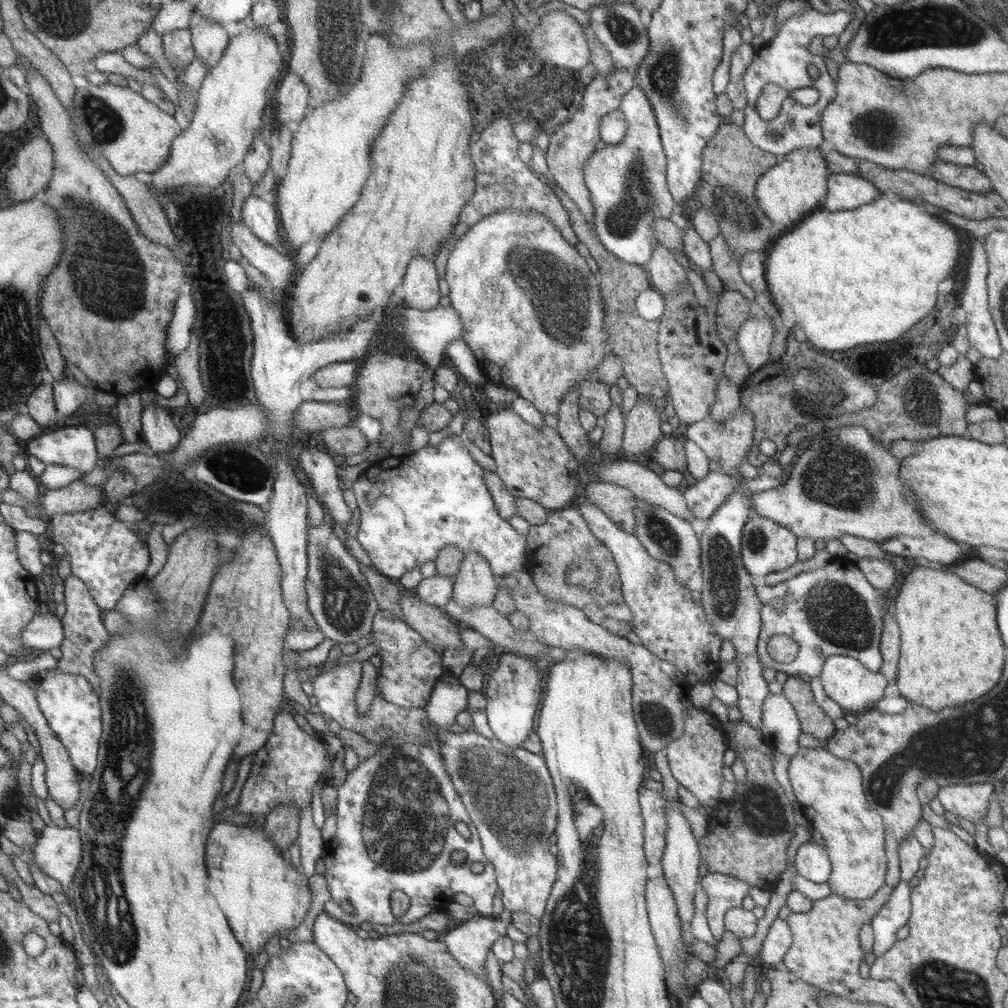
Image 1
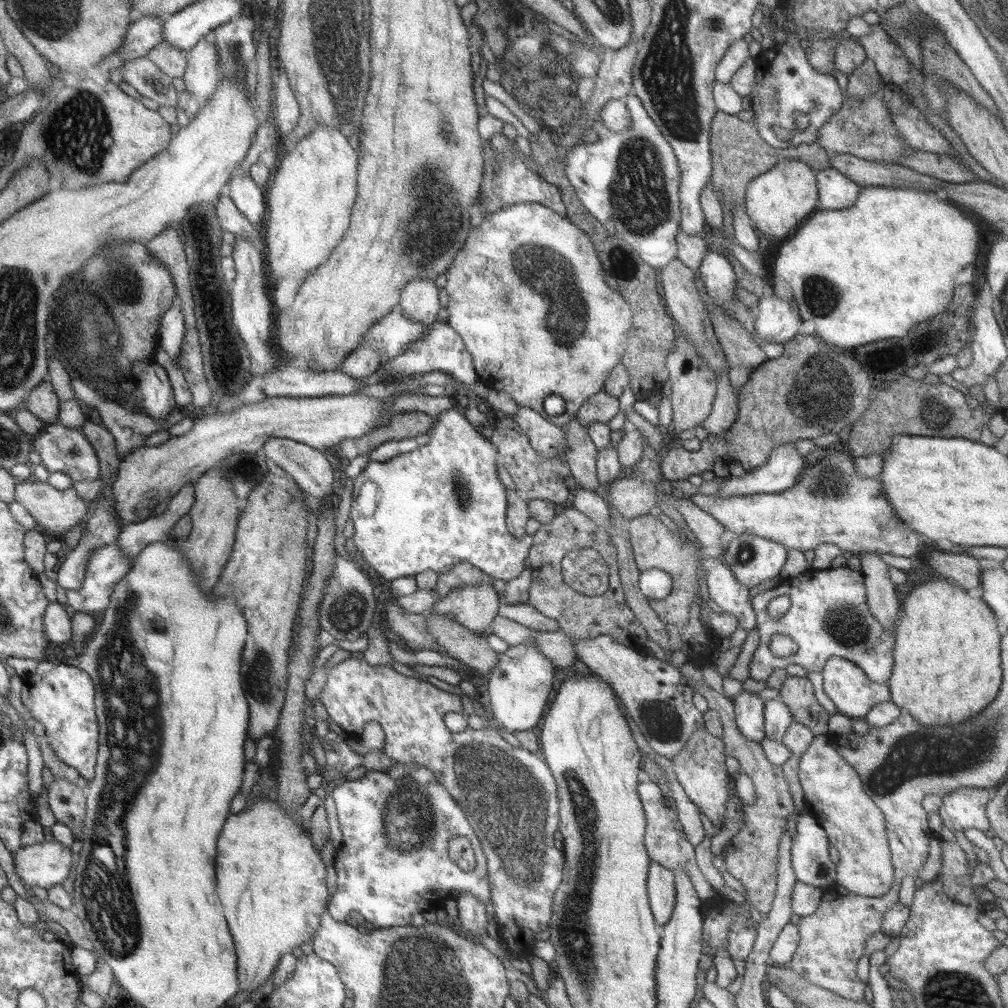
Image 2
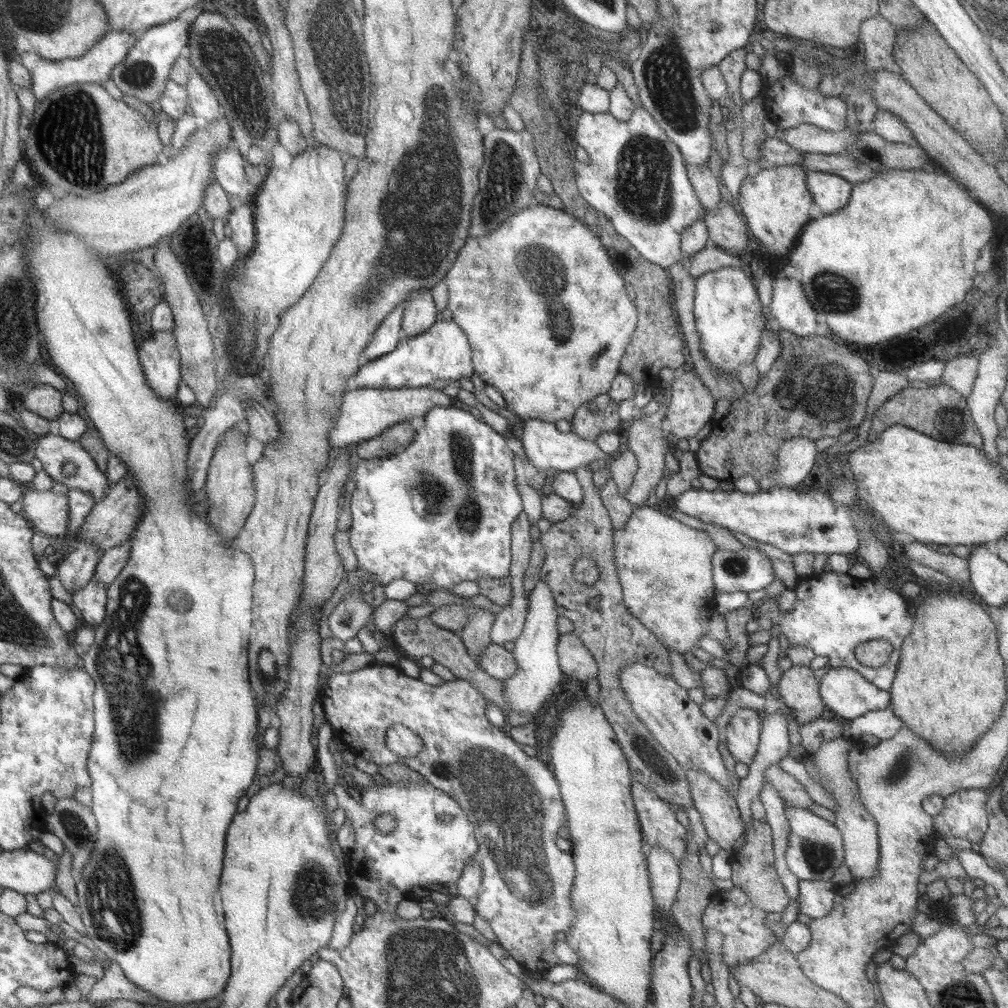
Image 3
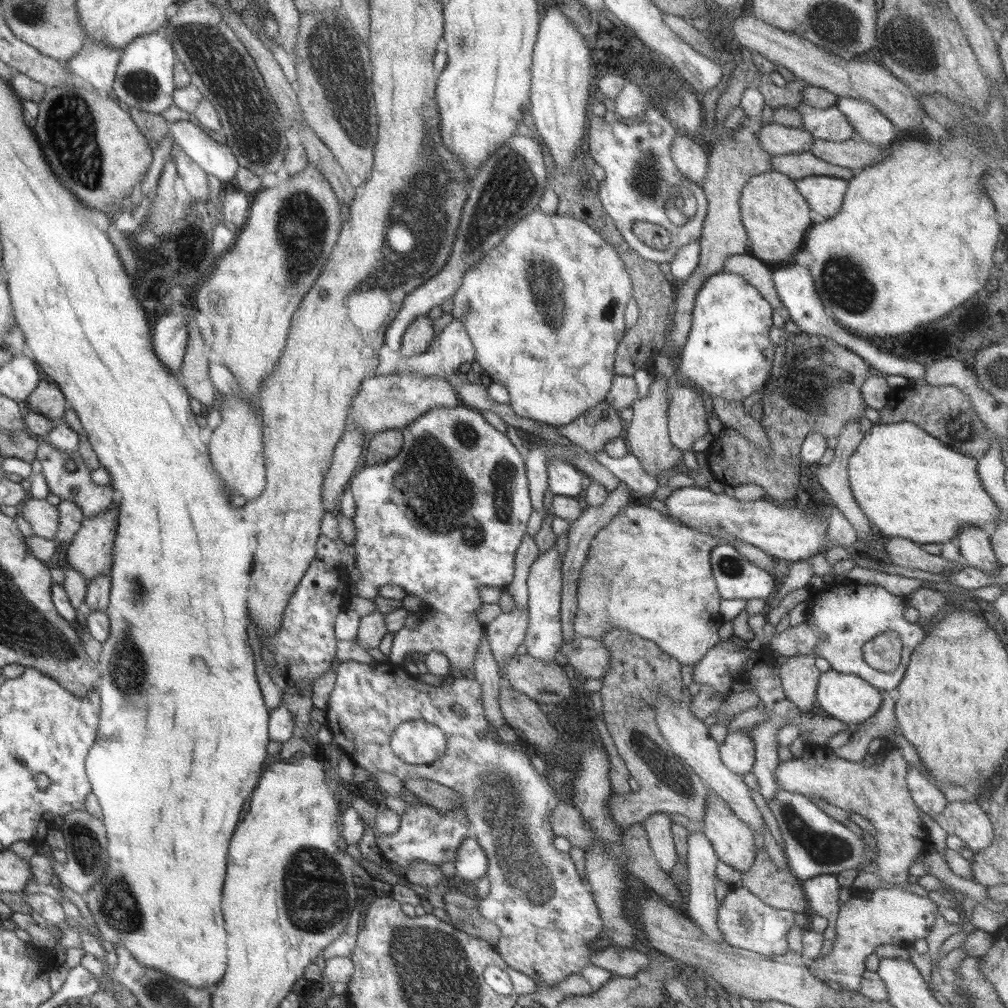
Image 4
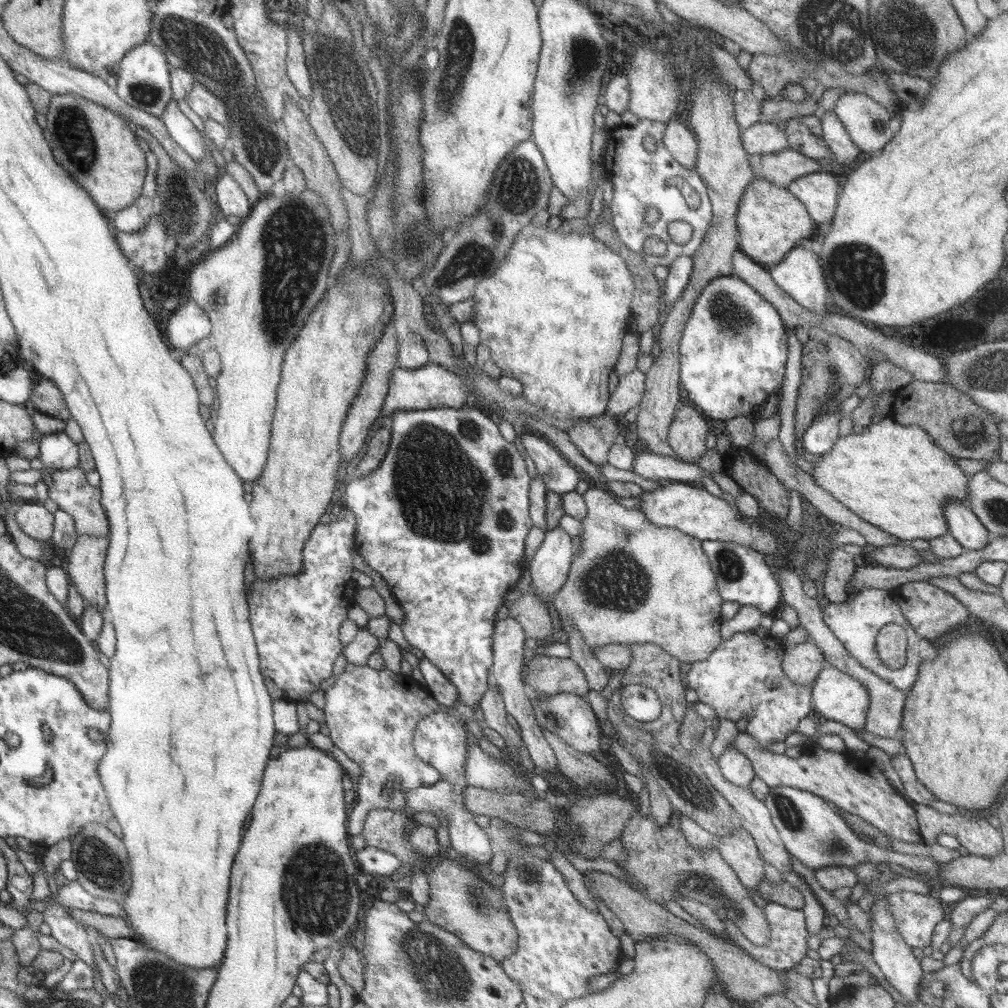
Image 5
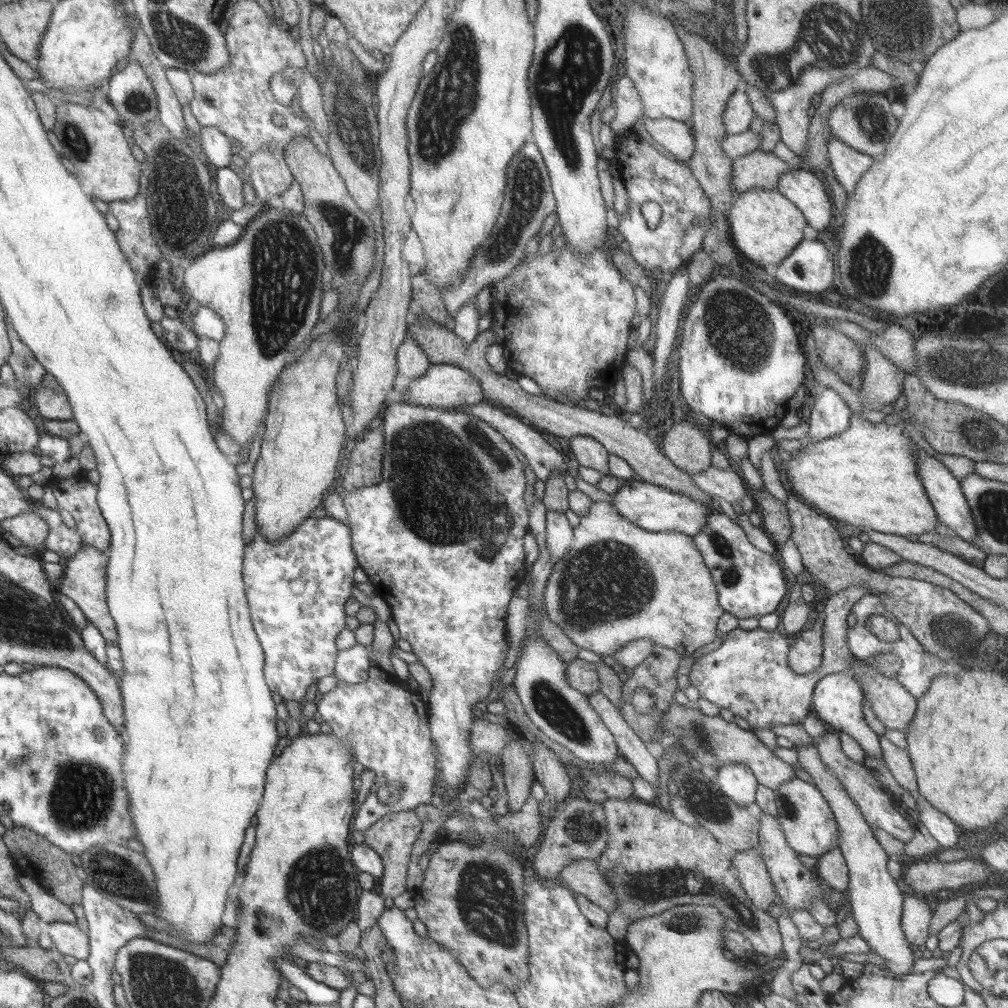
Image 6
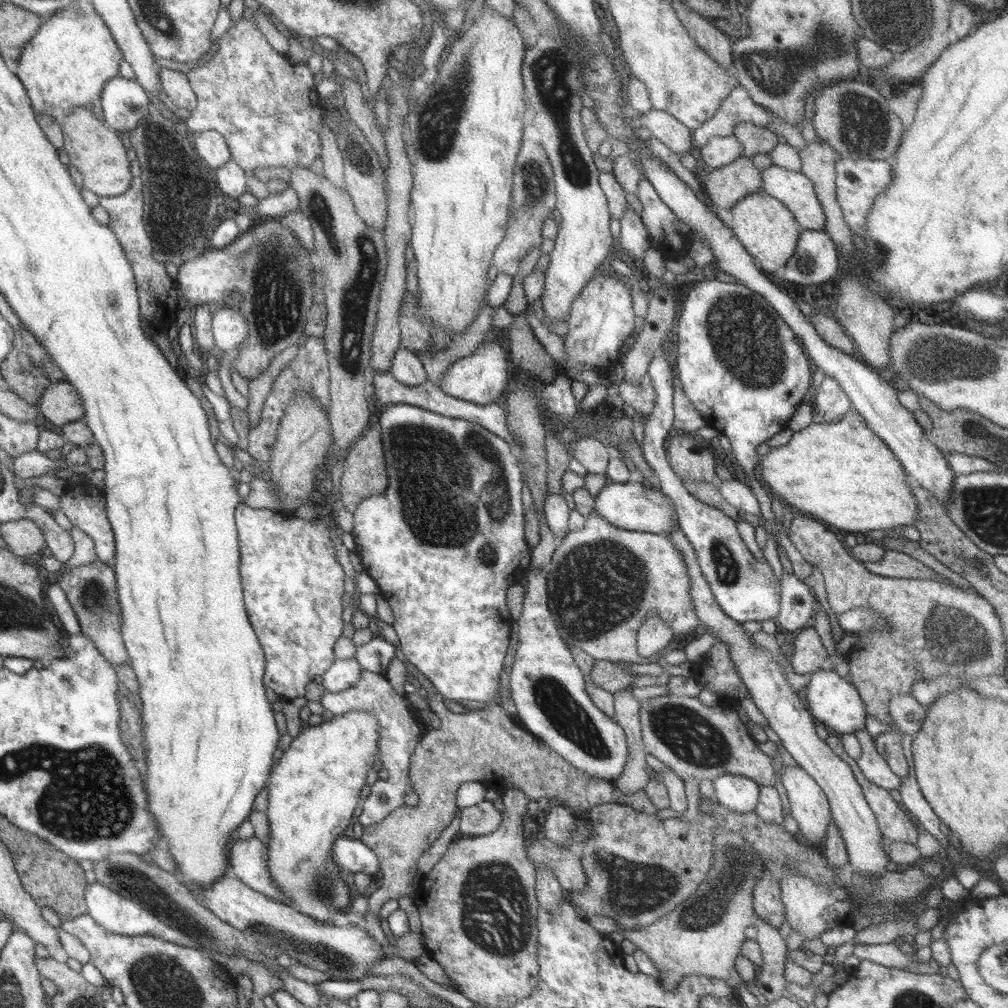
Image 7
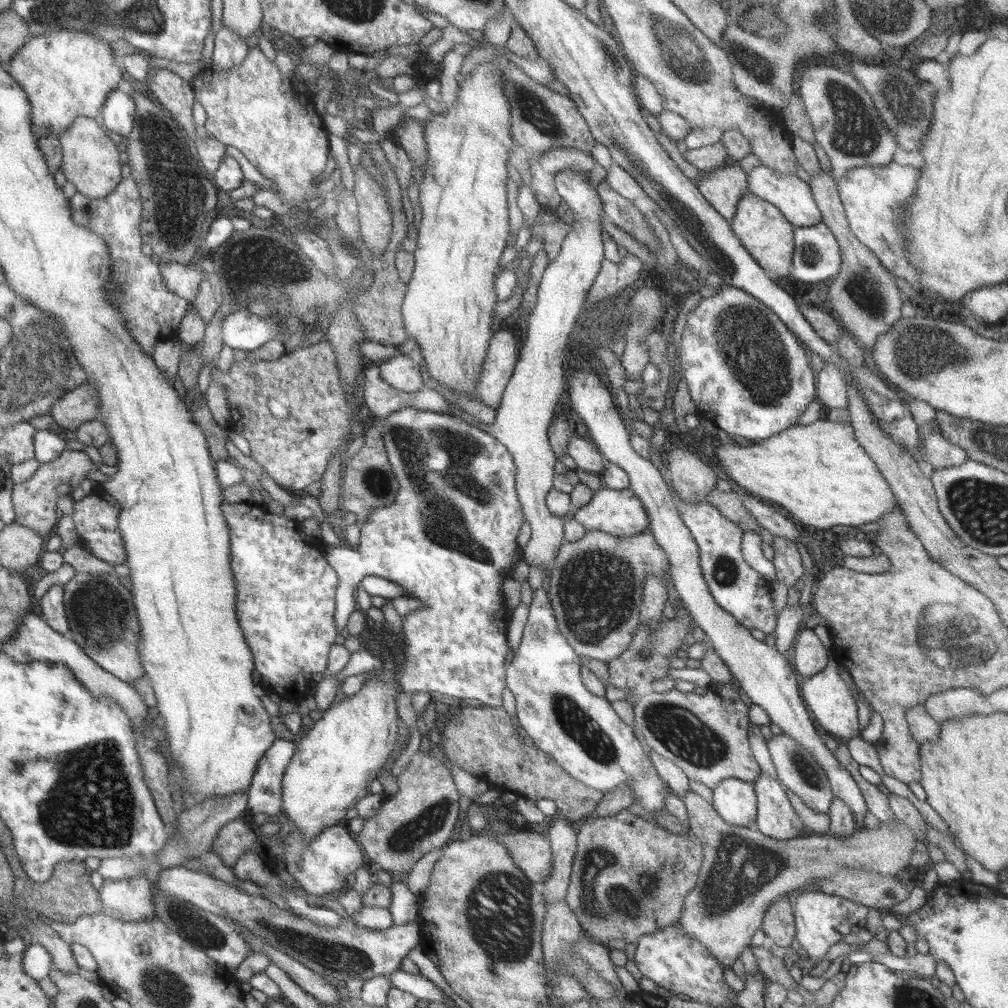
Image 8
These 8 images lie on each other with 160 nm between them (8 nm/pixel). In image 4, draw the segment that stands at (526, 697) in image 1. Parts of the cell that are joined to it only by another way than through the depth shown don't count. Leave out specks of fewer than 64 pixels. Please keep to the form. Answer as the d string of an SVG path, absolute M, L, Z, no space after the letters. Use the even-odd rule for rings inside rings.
M555 544L554 548L550 548L548 552L542 553L542 556L538 556L536 562L531 565L527 578L529 616L528 629L523 644L528 648L528 655L541 661L555 661L554 655L564 644L560 619L562 564L563 560L560 560L560 552Z

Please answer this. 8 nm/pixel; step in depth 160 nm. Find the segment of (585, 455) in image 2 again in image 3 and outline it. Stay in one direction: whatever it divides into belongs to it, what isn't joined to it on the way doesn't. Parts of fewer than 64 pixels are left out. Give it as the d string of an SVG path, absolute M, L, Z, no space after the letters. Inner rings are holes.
M589 464L577 468L574 472L583 488L584 496L568 519L553 523L548 532L539 536L546 552L540 570L540 582L546 582L550 588L557 608L556 614L574 624L572 634L584 642L598 663L597 679L602 694L599 707L615 732L616 740L628 761L632 780L653 790L660 800L675 809L693 806L686 768L662 748L648 727L635 714L620 686L619 672L632 662L645 664L666 676L671 676L671 656L656 636L628 613L624 605L618 569L614 563L614 528L609 512L599 495L600 488L594 484ZM582 556L590 557L600 571L600 580L592 586L581 585L572 576L572 565Z

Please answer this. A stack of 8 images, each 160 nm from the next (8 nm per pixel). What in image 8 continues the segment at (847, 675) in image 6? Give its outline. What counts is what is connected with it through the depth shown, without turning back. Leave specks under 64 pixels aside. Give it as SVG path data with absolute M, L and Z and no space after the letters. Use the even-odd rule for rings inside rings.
M818 624L811 629L820 641L824 643L824 646L829 650L829 662L826 668L823 668L822 672L813 673L809 677L801 679L800 683L800 694L804 702L806 702L806 707L816 718L816 722L820 724L826 732L828 732L833 737L841 741L852 739L854 737L860 736L861 726L858 718L858 705L856 705L856 700L847 686L847 682L842 680L840 674L838 674L838 669L840 664L834 659L832 653L832 643L830 639L830 632L823 625Z

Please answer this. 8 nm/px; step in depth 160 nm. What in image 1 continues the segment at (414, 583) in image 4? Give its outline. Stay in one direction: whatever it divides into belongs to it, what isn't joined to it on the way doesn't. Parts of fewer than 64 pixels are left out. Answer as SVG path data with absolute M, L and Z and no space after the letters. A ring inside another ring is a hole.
M446 437L436 446L427 444L408 456L385 456L357 478L351 488L360 509L360 526L356 540L368 552L371 567L379 576L398 580L404 572L420 569L430 561L436 561L445 547L455 547L462 553L476 552L486 560L496 578L510 575L526 564L528 537L519 534L504 520L495 505L483 477L483 466L460 442Z

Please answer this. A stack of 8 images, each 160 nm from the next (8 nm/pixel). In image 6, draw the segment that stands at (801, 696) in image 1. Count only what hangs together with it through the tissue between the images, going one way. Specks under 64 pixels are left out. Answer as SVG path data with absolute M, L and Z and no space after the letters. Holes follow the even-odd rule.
M820 620L805 628L791 647L787 656L790 668L799 675L814 672L823 659L823 632L820 632Z

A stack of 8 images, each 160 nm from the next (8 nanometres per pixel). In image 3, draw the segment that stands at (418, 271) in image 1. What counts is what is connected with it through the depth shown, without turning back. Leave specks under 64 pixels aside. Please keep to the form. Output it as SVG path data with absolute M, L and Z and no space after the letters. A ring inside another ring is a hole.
M422 289L412 300L407 299L404 306L401 328L408 337L424 334L435 322L438 311L430 289Z

